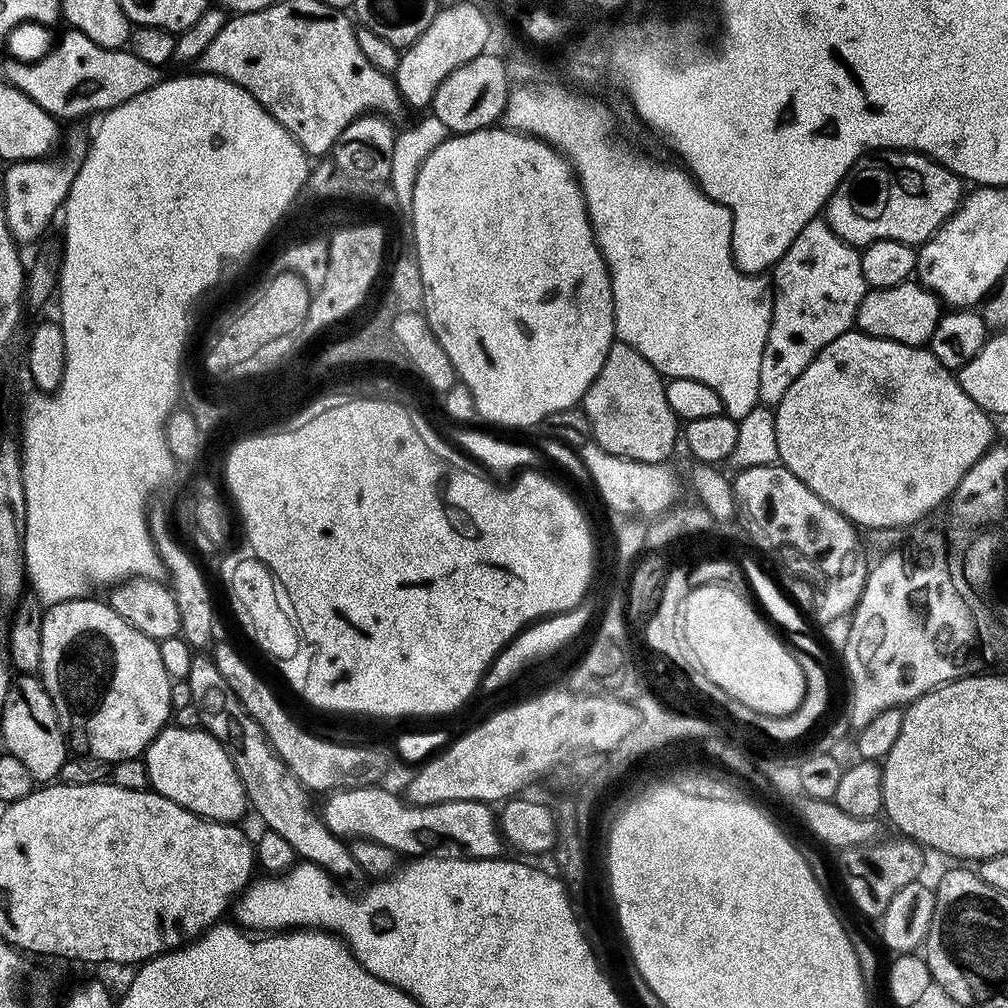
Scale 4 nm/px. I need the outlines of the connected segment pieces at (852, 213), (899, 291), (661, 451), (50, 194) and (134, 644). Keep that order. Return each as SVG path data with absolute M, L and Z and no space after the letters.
M884 150L857 160L852 171L832 191L826 205L826 219L838 238L853 246L867 246L879 240L897 240L919 246L945 224L956 212L962 199L962 181L936 160L911 150Z
M909 278L898 286L873 288L862 298L856 311L855 327L874 338L893 340L915 348L927 345L942 315L942 301L929 288Z
M616 342L613 343L612 349L609 350L609 352L606 354L606 362L602 366L602 370L596 377L594 378L594 382L591 386L588 387L588 393L585 394L583 401L582 401L582 409L584 410L585 414L589 418L589 426L591 428L591 439L600 447L602 450L606 450L608 453L610 453L611 456L623 456L625 460L637 460L638 462L642 462L643 464L663 464L665 461L667 461L669 458L668 455L671 454L672 451L676 448L676 440L678 444L678 437L681 435L682 432L682 424L681 421L676 417L674 414L674 410L670 410L670 402L666 402L666 390L664 389L666 380L665 377L661 376L660 371L658 371L654 366L650 366L650 362L646 358L642 358L642 354L638 354L638 350L634 350L631 346L628 344L625 344L623 342Z
M80 132L67 133L68 156L61 160L45 158L43 160L18 160L7 165L4 172L4 201L2 207L6 212L6 222L10 234L21 245L36 240L48 228L52 219L57 219L63 209L71 184L79 172L80 164L88 152L90 143L87 135Z
M92 599L64 600L61 604L51 605L43 613L41 622L41 664L38 672L40 676L44 675L44 684L48 687L49 693L47 692L47 695L50 697L50 704L53 704L60 711L58 719L66 729L66 740L73 753L86 752L82 754L87 754L94 761L117 762L134 759L139 757L159 732L166 727L170 720L168 715L173 715L174 709L170 696L173 679L169 676L166 666L162 666L162 654L157 641L152 640L136 629L131 622L120 617L108 602L103 599L102 601Z

